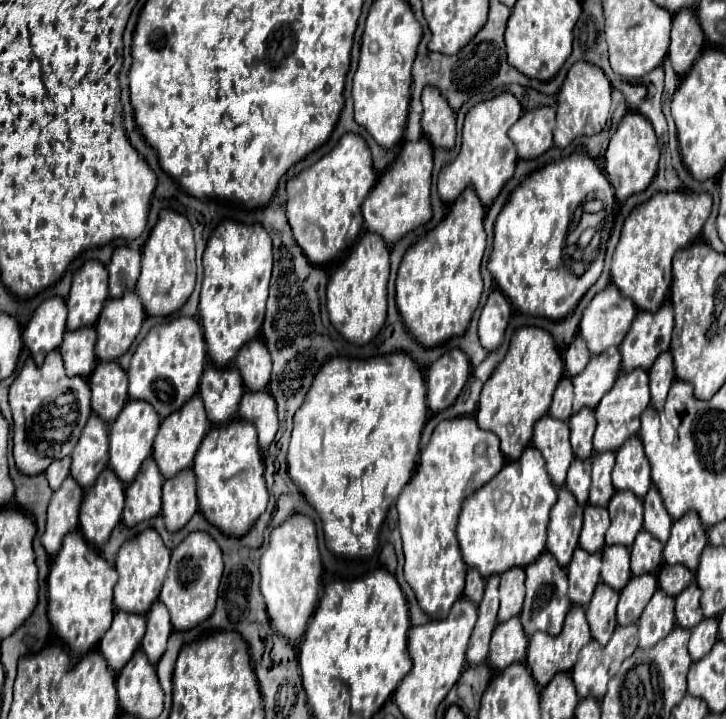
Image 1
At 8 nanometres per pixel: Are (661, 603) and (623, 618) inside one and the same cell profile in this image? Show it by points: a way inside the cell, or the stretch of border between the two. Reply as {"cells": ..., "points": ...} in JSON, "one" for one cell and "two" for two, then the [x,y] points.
{"cells":"two","points":[[638,621],[646,604],[656,593],[657,587]]}

